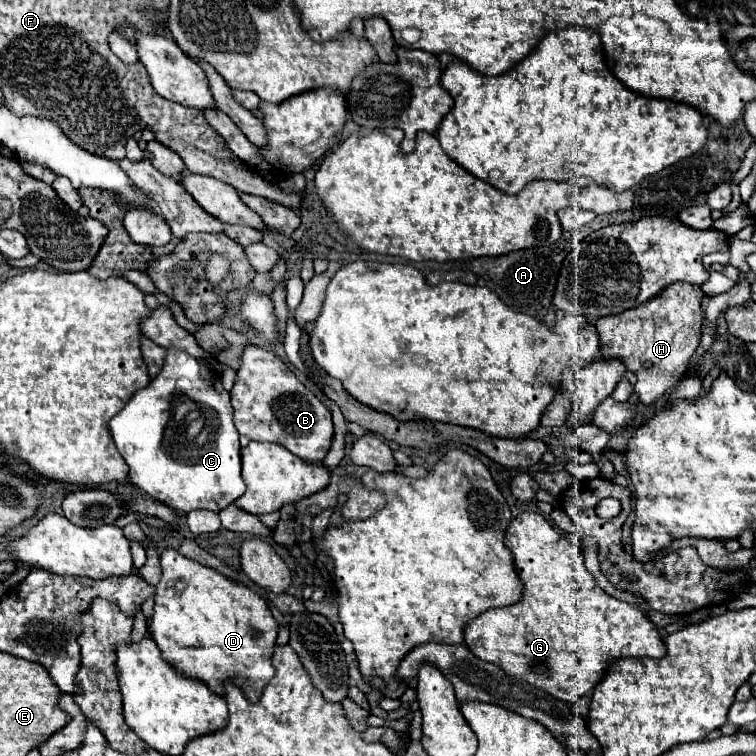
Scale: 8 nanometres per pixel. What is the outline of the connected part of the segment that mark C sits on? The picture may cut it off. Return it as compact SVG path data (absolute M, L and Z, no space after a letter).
M166 350L166 358L158 376L128 400L128 404L108 422L108 430L118 452L130 468L130 482L142 488L154 500L160 500L178 512L192 512L198 508L218 512L242 496L246 488L240 476L240 442L238 430L234 428L230 394L224 390L216 372L206 368L184 350Z

